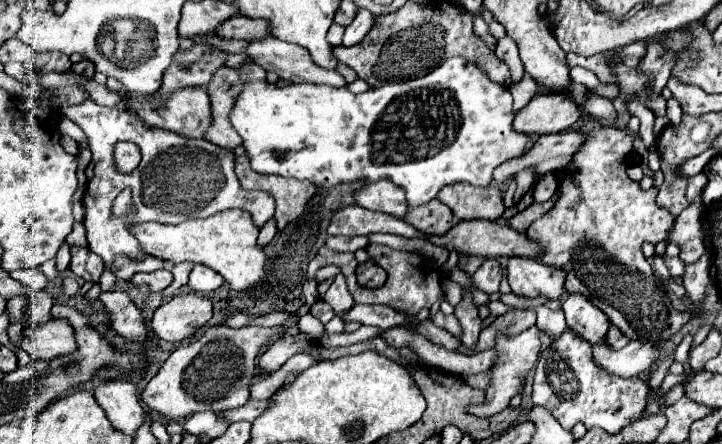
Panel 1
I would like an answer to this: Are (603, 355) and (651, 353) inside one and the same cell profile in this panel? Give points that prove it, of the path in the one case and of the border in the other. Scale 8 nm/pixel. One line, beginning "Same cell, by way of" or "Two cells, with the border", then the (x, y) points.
Same cell, by way of (625, 363)

